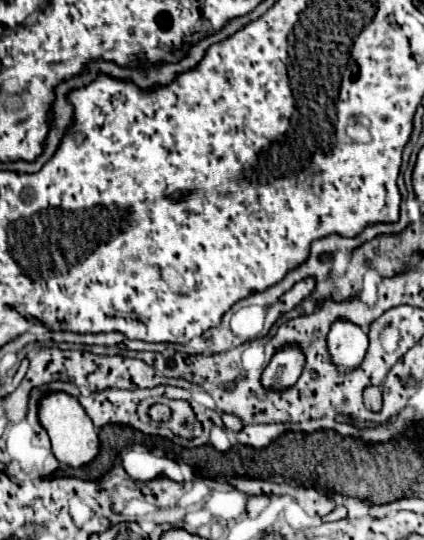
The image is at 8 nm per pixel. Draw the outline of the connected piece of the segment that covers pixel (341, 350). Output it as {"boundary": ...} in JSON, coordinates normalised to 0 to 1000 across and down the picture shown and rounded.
{"boundary":[[[809,587],[781,602],[781,613],[771,620],[781,669],[790,676],[809,676],[823,687],[847,680],[847,672],[861,661],[866,639],[870,639],[870,628],[861,609]]]}

